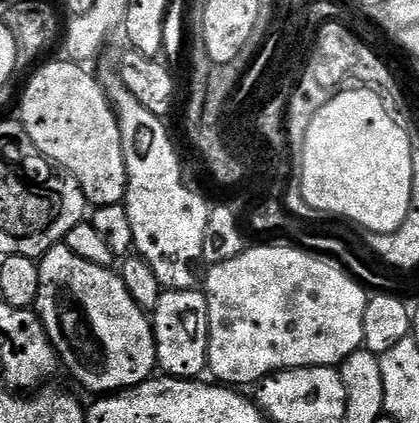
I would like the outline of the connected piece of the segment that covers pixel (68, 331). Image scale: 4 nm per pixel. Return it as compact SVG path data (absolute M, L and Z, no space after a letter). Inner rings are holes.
M64 244L53 246L38 262L40 292L36 313L42 327L48 332L50 342L58 354L61 365L70 369L70 374L94 396L109 396L120 390L149 382L155 373L158 357L151 315L132 300L132 292L124 288L124 280L117 269L92 264Z

